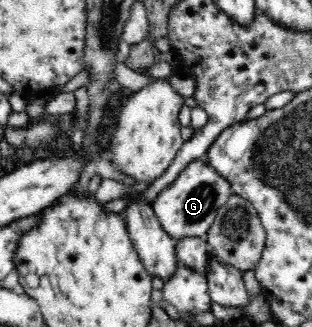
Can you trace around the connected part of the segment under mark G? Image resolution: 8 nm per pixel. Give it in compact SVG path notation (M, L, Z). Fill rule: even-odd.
M205 155L190 162L187 168L180 172L179 178L171 186L166 186L166 189L154 198L151 205L163 229L176 240L185 238L184 236L206 235L218 209L226 204L232 193L228 181L210 168Z

